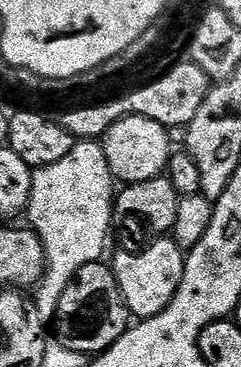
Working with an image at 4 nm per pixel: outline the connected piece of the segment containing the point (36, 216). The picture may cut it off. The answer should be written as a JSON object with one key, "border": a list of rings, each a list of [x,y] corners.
{"border":[[[95,141],[76,142],[75,148],[65,157],[61,157],[61,161],[54,165],[34,168],[25,219],[28,219],[26,222],[30,230],[35,232],[43,246],[43,277],[39,280],[33,295],[35,308],[39,310],[40,316],[54,316],[61,301],[61,293],[65,293],[77,269],[90,263],[98,263],[104,258],[103,246],[107,243],[107,234],[113,231],[113,200],[117,194],[116,188],[111,188],[111,183],[113,184],[113,176],[107,158],[102,146]]]}

